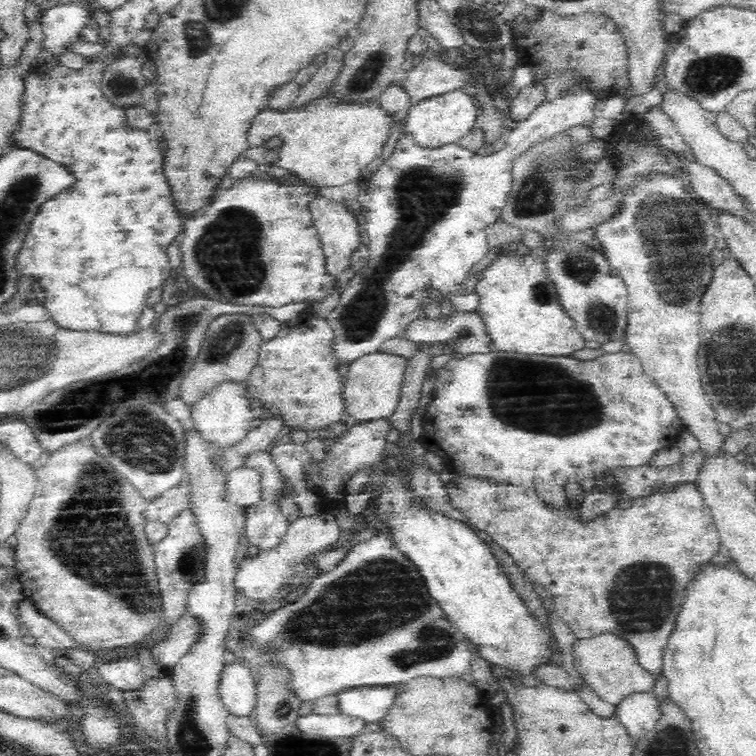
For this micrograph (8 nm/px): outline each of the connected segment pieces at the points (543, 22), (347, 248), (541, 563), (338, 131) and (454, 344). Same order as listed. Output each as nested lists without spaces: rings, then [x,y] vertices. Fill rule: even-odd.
[[[541,9],[536,20],[526,20],[519,13],[507,25],[516,51],[515,66],[530,68],[530,85],[542,89],[540,103],[559,99],[570,89],[586,89],[597,100],[618,96],[626,90],[629,81],[626,40],[606,14],[591,11],[562,15],[550,9]]]
[[[320,196],[313,202],[311,213],[327,260],[326,272],[334,274],[336,277],[350,267],[350,256],[365,241],[364,231],[356,218],[356,214],[348,210],[342,201],[333,201]]]
[[[456,474],[447,483],[446,491],[455,508],[460,509],[474,526],[487,532],[496,544],[502,545],[515,558],[522,572],[551,592],[555,610],[577,640],[602,632],[618,634],[634,647],[641,666],[655,678],[662,672],[662,650],[676,626],[688,586],[722,548],[710,507],[704,504],[694,483],[656,490],[654,494],[634,499],[629,508],[613,508],[589,525],[580,523],[576,511],[550,512],[539,500],[535,488],[503,485],[487,478]]]
[[[323,97],[310,104],[307,109],[278,112],[266,108],[260,111],[260,114],[254,117],[246,138],[248,146],[256,149],[263,147],[272,136],[280,136],[283,145],[280,148],[278,167],[288,170],[290,176],[296,176],[305,184],[322,188],[322,186],[344,186],[348,182],[362,181],[365,167],[381,156],[390,128],[391,116],[380,109],[378,99],[357,103],[336,103]]]
[[[453,307],[448,316],[438,316],[434,320],[413,320],[402,332],[402,335],[412,342],[428,347],[433,344],[444,344],[445,353],[457,357],[466,357],[470,354],[490,354],[495,350],[486,323],[476,309],[459,310],[457,307]]]

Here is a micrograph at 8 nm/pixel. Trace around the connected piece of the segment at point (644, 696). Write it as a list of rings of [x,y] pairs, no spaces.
[[[652,691],[626,697],[616,706],[616,713],[630,736],[636,740],[652,732],[660,718],[658,701]]]

